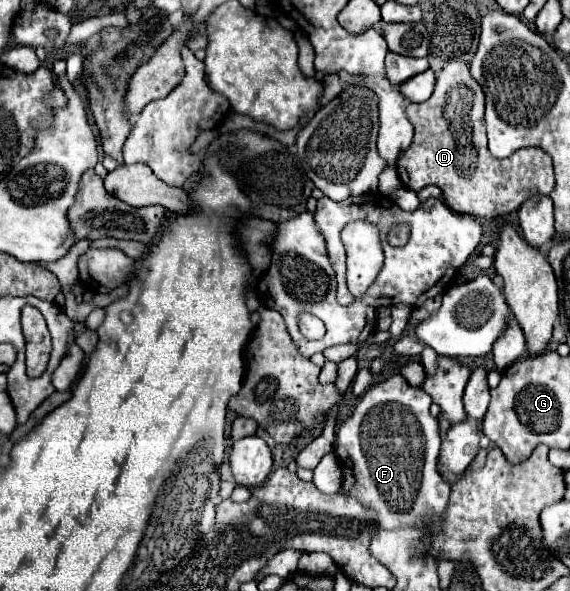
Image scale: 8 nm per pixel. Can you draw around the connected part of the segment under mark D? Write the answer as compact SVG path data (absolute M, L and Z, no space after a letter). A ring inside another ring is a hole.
M447 62L437 76L435 92L427 102L409 104L407 118L415 128L415 138L409 150L397 162L397 172L405 188L419 192L421 188L435 184L443 190L445 202L459 214L495 218L515 212L531 196L547 196L553 186L553 166L547 152L541 148L523 148L504 159L493 158L487 150L487 132L483 122L485 94L481 86L471 78L465 62ZM459 86L473 92L469 104L457 102L455 108L445 108L447 96Z

